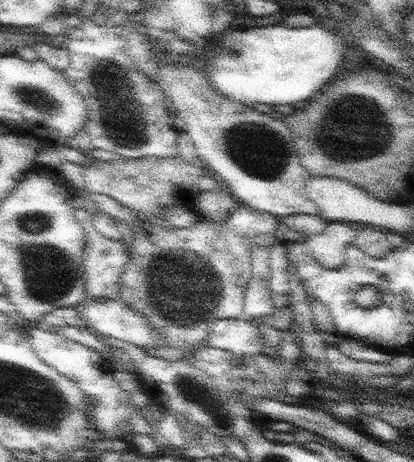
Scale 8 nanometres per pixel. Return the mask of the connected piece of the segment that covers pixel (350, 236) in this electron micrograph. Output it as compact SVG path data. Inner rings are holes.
M330 222L320 234L306 238L312 256L327 269L340 268L345 263L349 244L355 242L357 230L348 223Z

